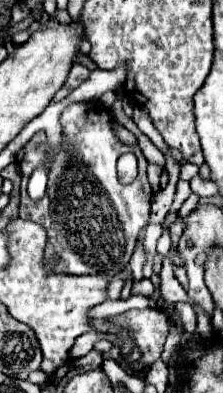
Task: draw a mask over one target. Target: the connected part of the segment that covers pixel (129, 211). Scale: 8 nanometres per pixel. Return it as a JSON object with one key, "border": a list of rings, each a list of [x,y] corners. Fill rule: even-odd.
{"border":[[[75,103],[69,105],[65,109],[65,113],[61,115],[61,125],[65,127],[65,145],[59,151],[59,155],[55,157],[55,161],[51,163],[51,175],[49,175],[49,183],[47,183],[47,193],[43,199],[33,201],[27,195],[27,179],[31,175],[31,169],[35,169],[41,161],[41,151],[45,149],[45,133],[39,131],[33,141],[29,141],[19,153],[17,153],[17,165],[21,171],[21,205],[19,205],[19,215],[21,219],[29,219],[35,221],[39,225],[45,227],[47,231],[47,247],[45,247],[45,265],[47,267],[47,259],[51,253],[59,253],[61,261],[57,267],[51,267],[49,271],[53,273],[65,273],[65,275],[101,275],[101,277],[113,277],[119,271],[123,271],[123,267],[127,267],[135,243],[137,243],[137,235],[139,231],[149,223],[149,215],[151,215],[151,187],[147,183],[147,161],[141,153],[141,149],[137,147],[127,147],[123,145],[109,123],[109,111],[103,109],[101,103]],[[123,153],[135,153],[137,161],[139,161],[139,175],[133,183],[123,185],[117,177],[117,169],[115,163],[119,159],[119,155]]]}

